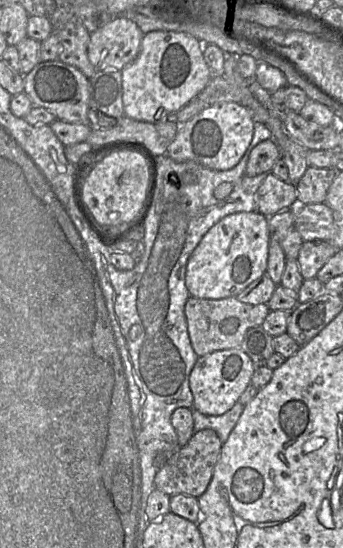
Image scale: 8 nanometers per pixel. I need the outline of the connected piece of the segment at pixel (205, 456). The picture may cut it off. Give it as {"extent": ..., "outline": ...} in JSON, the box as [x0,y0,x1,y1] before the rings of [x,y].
{"extent":[155,429,222,498],"outline":[[[212,429],[195,432],[188,443],[179,447],[160,467],[155,477],[156,489],[169,496],[180,494],[196,498],[202,496],[211,482],[215,465],[221,454],[222,445],[222,441]]]}

